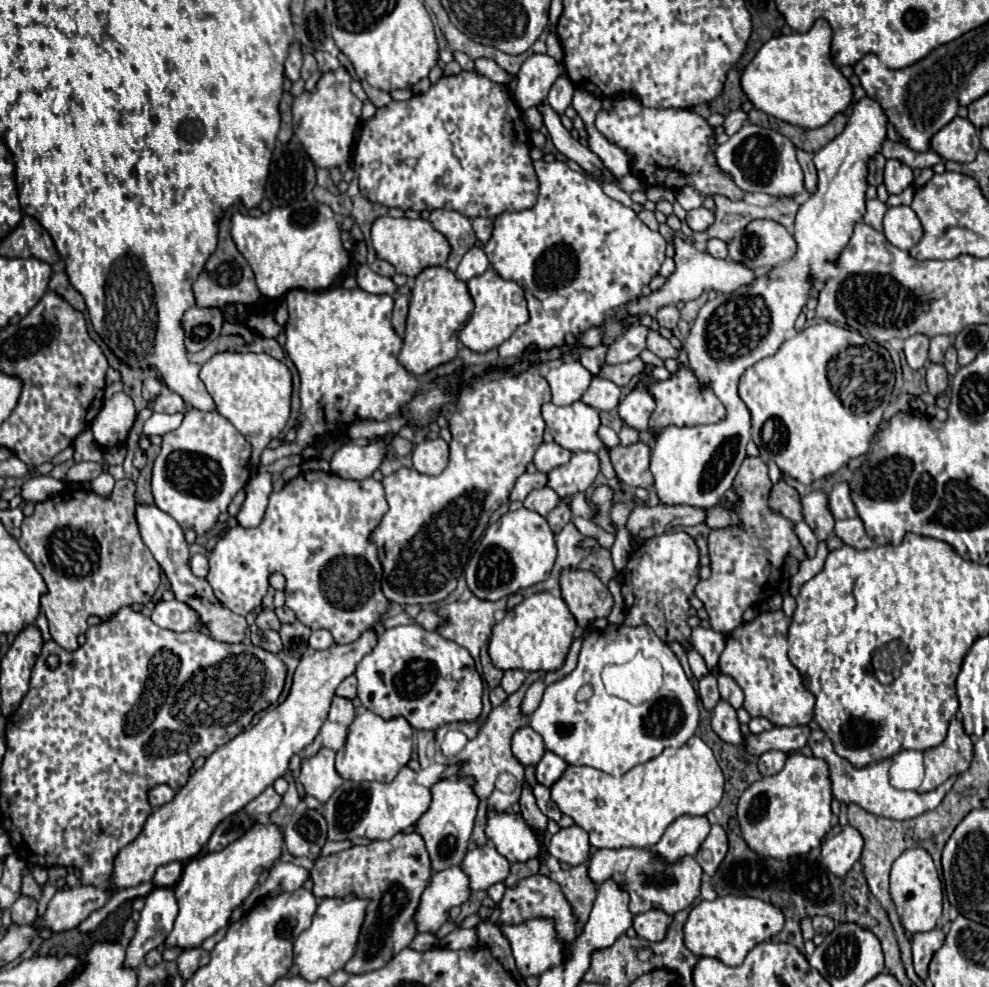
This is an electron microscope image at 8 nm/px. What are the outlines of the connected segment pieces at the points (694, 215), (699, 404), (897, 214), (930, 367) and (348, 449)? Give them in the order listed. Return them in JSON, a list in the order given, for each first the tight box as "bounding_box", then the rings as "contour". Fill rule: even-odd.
[{"bounding_box":[687,208,713,232],"contour":[[[697,208],[687,212],[687,224],[693,232],[705,232],[705,228],[709,228],[709,224],[713,224],[713,212],[709,212],[707,208]]]},{"bounding_box":[649,370,725,434],"contour":[[[677,370],[671,376],[671,380],[665,380],[665,382],[659,382],[659,384],[651,386],[651,392],[655,396],[657,408],[655,408],[655,412],[653,412],[651,420],[649,420],[649,430],[653,430],[655,434],[661,432],[669,424],[677,424],[677,426],[697,426],[697,424],[719,422],[719,420],[725,418],[723,404],[715,398],[715,394],[711,390],[701,388],[701,384],[691,374],[691,370]]]},{"bounding_box":[883,206,923,250],"contour":[[[909,206],[889,208],[885,218],[883,218],[883,226],[885,226],[883,234],[887,236],[887,240],[893,246],[901,248],[901,250],[913,248],[923,236],[921,222],[919,222],[917,214]]]},{"bounding_box":[927,364,947,396],"contour":[[[927,364],[927,386],[933,396],[939,396],[947,388],[947,370],[943,364]]]},{"bounding_box":[331,438,389,480],"contour":[[[389,438],[373,440],[365,448],[353,442],[343,444],[331,460],[331,472],[347,480],[365,480],[379,468],[387,446],[389,446]]]}]

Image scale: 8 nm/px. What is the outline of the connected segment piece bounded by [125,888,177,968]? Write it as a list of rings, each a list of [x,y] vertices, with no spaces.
[[[155,888],[153,892],[147,894],[135,936],[127,944],[125,954],[127,968],[139,968],[145,962],[145,954],[159,948],[165,942],[165,938],[173,930],[175,916],[177,916],[177,902],[173,890]]]

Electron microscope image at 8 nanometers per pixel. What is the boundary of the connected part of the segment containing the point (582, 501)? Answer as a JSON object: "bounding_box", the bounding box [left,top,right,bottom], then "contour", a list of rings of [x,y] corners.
{"bounding_box":[569,492,593,516],"contour":[[[583,492],[575,494],[575,496],[569,500],[569,508],[573,508],[573,516],[583,516],[583,514],[587,514],[587,510],[589,510],[589,512],[591,512],[591,516],[593,516],[593,510],[589,508],[587,498],[585,498],[585,494],[583,494]]]}

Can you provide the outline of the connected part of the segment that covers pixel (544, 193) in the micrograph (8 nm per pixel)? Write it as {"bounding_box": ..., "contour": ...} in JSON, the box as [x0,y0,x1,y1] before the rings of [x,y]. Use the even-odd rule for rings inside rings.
{"bounding_box":[483,160,667,362],"contour":[[[535,160],[533,168],[539,178],[537,204],[529,210],[499,214],[495,218],[493,236],[483,248],[495,272],[523,288],[531,316],[527,324],[517,328],[517,332],[499,346],[501,362],[507,358],[521,358],[529,346],[535,346],[537,350],[563,348],[567,344],[567,334],[579,338],[589,328],[605,324],[605,320],[615,316],[623,304],[637,300],[643,286],[659,274],[667,248],[665,238],[659,232],[649,230],[635,210],[609,198],[595,180],[585,178],[581,172],[573,172],[565,162]],[[551,294],[565,296],[567,304],[561,310],[543,310],[541,302]]]}

